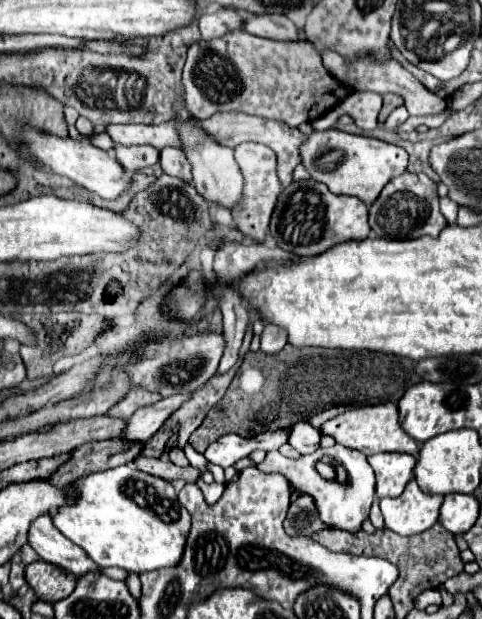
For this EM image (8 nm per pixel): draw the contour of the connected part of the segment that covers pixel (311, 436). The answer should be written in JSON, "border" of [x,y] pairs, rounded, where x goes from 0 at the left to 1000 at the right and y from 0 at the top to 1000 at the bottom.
{"border":[[[618,682],[606,688],[602,701],[602,717],[622,730],[622,733],[647,733],[656,724],[664,724],[664,695],[651,691],[639,682]]]}

